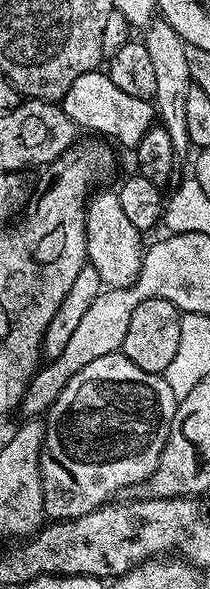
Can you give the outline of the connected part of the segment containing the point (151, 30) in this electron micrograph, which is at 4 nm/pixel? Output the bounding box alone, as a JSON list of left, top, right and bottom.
[142,17,194,157]

